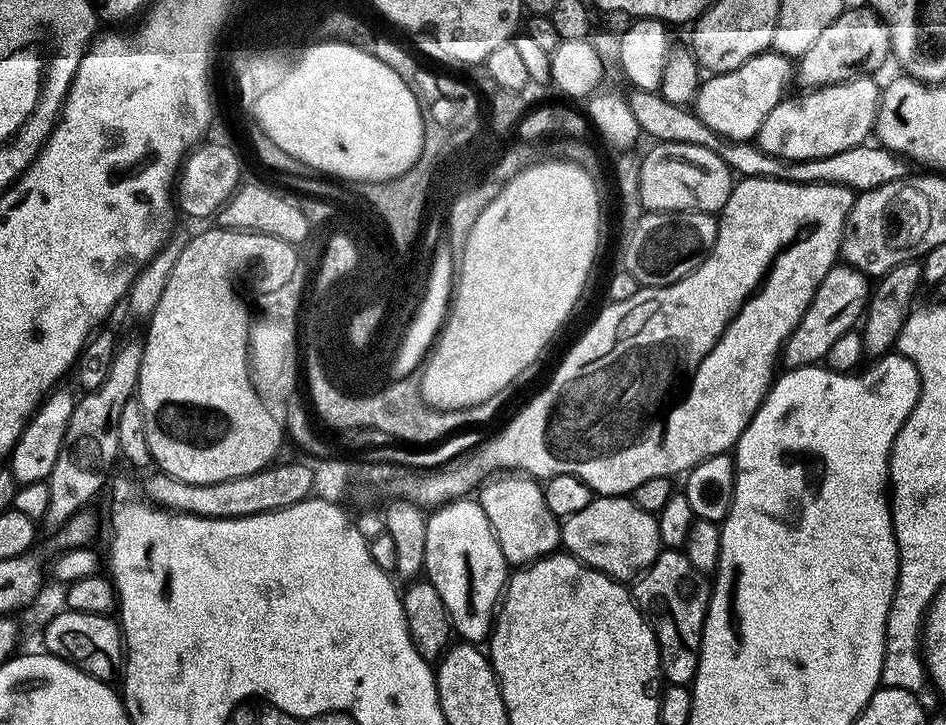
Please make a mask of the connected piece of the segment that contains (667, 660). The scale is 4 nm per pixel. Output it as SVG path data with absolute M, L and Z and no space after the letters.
M680 550L661 551L654 566L635 581L634 599L652 625L660 647L662 676L669 685L684 688L695 685L712 590L709 577L694 570L690 558Z

